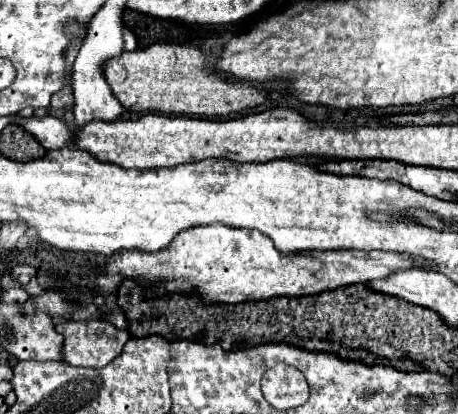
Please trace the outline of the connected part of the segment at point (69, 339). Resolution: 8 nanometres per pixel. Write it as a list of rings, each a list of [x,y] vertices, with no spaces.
[[[107,320],[97,322],[59,322],[55,326],[63,334],[61,358],[71,366],[101,368],[121,354],[129,340],[127,330],[117,330]]]

